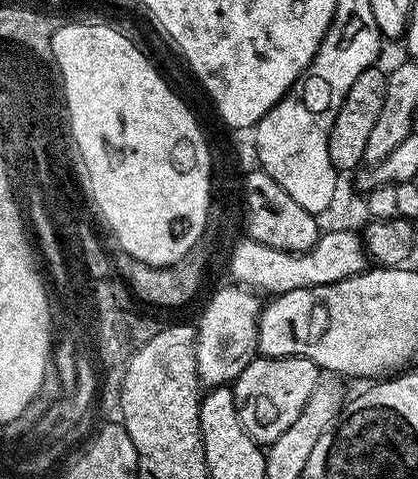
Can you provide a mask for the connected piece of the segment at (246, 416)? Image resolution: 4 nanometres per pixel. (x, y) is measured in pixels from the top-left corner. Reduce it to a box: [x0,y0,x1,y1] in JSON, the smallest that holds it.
[231,354,319,444]

